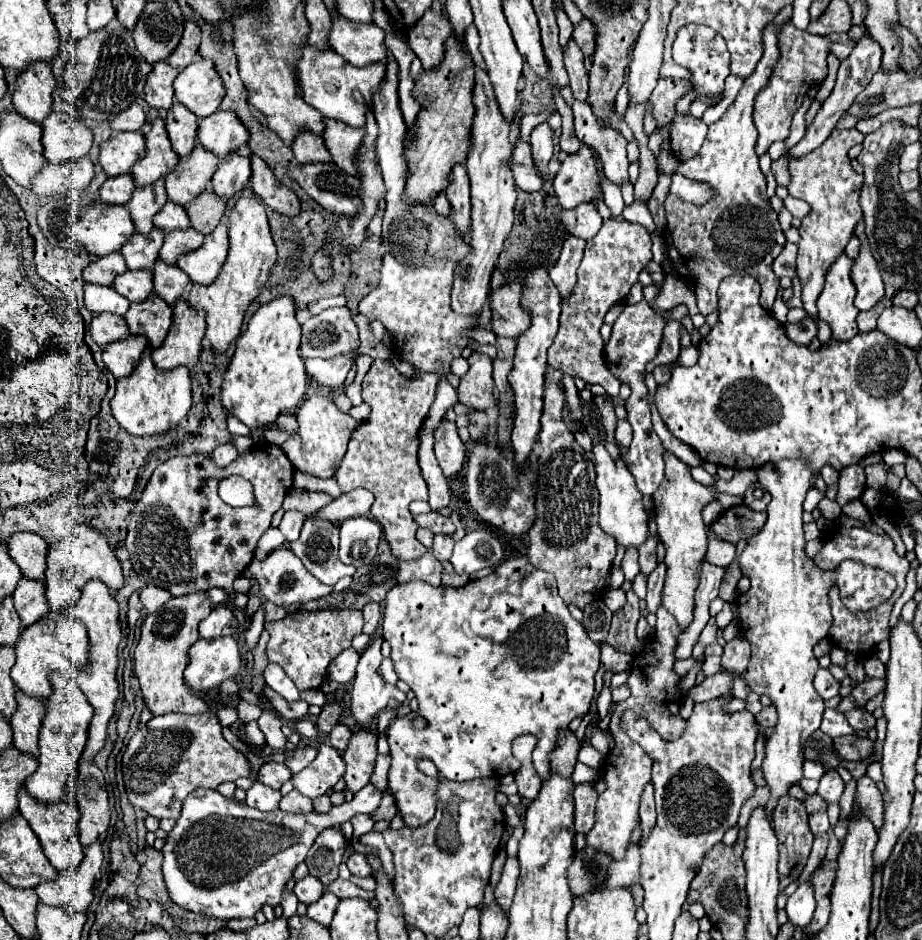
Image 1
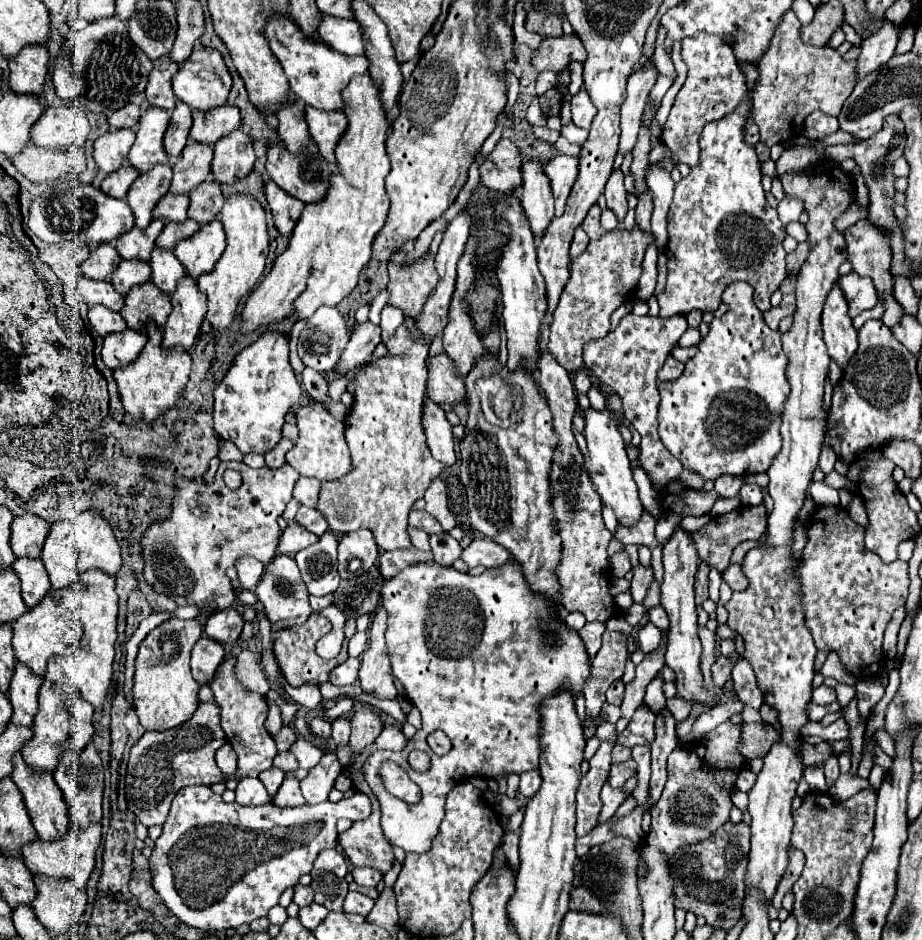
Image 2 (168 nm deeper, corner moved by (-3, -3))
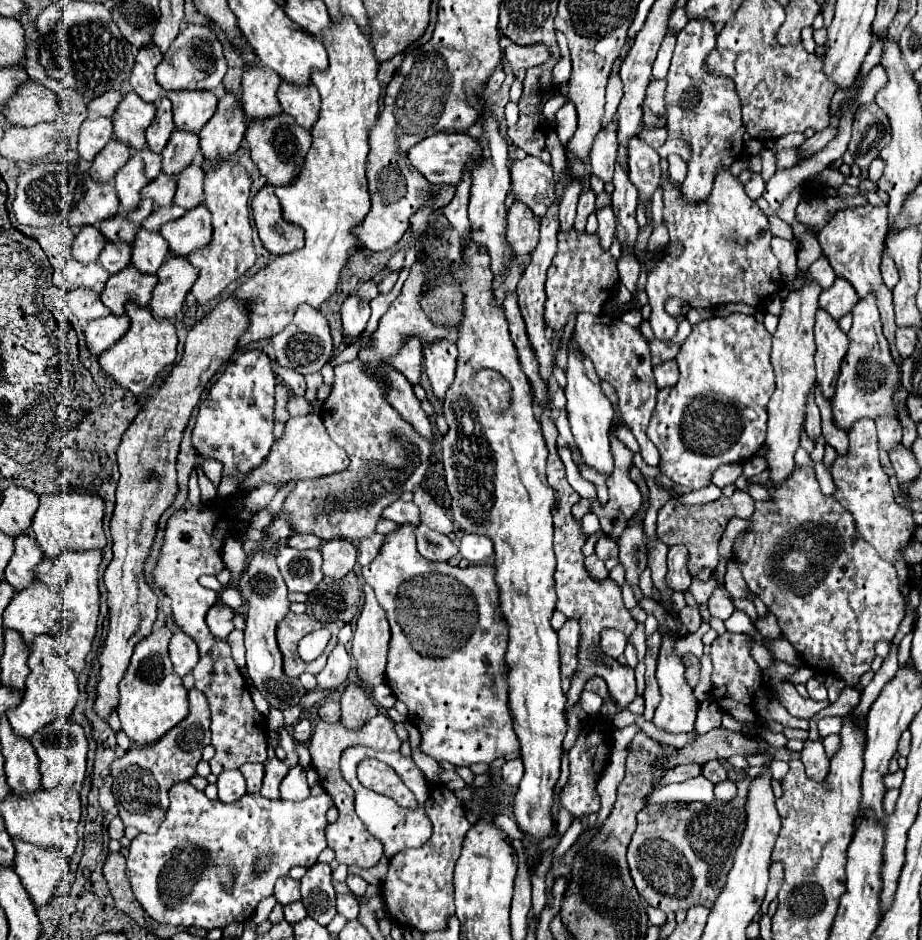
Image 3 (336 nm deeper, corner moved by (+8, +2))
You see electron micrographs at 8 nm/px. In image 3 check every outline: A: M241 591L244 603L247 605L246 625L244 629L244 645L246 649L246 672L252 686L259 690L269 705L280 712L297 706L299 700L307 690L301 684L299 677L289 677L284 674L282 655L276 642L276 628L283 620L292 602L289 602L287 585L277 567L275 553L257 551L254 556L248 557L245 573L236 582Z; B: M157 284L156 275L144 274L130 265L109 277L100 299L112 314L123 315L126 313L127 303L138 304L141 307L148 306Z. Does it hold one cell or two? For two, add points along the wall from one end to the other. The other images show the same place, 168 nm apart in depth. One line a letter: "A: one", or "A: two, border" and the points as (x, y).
A: one
B: one

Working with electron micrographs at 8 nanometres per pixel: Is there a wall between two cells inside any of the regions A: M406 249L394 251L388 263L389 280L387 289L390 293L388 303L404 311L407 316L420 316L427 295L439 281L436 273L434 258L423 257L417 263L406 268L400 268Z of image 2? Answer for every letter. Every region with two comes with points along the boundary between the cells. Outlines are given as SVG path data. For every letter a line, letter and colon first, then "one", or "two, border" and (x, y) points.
A: one

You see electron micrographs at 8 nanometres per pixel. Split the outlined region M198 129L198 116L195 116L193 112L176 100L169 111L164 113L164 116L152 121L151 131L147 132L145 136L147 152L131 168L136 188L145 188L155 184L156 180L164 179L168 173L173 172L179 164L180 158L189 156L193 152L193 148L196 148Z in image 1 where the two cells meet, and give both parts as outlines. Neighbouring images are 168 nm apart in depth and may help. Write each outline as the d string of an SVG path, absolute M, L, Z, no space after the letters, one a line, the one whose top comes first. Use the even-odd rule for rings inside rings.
M175 100L169 111L164 113L163 119L174 152L180 158L189 156L198 141L198 116Z
M163 116L151 122L150 130L145 136L147 152L131 168L136 188L145 188L166 178L180 162L180 156L174 152L169 140Z

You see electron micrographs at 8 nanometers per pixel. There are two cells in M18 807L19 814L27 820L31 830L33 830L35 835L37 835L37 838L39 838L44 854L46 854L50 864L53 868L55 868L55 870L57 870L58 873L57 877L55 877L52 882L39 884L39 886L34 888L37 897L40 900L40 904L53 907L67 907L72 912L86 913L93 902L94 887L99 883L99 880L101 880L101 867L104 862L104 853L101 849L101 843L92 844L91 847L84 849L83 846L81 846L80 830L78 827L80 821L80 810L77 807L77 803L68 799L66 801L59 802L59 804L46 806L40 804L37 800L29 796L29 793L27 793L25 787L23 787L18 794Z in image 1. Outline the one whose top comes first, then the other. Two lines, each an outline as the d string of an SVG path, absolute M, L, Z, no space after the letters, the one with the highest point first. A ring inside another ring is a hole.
M25 787L18 794L19 814L27 820L31 830L39 838L41 847L57 873L69 871L83 861L85 852L80 842L80 810L75 801L68 799L46 806L29 796Z
M101 843L84 848L85 857L75 868L58 873L52 882L34 888L40 904L87 912L93 902L94 887L101 880L104 853Z

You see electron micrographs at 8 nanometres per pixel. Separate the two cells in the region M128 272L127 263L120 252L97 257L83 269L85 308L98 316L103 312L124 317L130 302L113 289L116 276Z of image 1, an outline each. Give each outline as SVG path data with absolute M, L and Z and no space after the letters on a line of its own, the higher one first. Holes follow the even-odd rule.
M113 252L90 262L87 268L83 269L82 278L84 283L111 288L116 276L125 272L128 272L128 268L123 255Z
M84 284L84 302L85 308L93 314L98 316L103 312L111 314L118 314L124 317L130 308L130 302L125 299L116 290L95 284Z

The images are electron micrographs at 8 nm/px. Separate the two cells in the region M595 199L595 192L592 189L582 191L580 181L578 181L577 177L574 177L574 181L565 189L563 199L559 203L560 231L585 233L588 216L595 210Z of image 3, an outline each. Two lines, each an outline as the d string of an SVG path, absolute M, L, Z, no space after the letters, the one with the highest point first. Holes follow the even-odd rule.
M574 177L574 181L565 189L563 199L559 203L558 219L560 222L560 231L574 231L576 206L581 191L581 183L577 177Z
M592 189L589 191L581 191L576 206L576 217L574 221L575 233L585 233L588 216L590 216L595 210L595 199L596 195Z

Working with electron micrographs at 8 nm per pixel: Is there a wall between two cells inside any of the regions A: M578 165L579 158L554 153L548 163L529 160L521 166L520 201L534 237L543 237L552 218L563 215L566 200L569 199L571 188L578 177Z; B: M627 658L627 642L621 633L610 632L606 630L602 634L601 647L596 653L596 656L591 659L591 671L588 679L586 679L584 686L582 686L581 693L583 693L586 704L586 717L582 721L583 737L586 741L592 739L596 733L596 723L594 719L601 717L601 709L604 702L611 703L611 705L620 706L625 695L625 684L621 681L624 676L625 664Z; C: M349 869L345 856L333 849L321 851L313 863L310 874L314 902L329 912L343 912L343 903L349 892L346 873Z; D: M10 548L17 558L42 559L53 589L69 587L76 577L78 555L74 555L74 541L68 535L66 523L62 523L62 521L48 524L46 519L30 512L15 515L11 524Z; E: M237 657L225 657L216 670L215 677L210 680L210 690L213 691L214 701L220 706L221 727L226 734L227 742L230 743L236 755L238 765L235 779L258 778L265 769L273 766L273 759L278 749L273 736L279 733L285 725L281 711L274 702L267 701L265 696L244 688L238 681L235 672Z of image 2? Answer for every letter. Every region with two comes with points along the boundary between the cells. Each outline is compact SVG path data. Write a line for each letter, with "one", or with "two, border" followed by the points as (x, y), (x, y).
A: two, border (543, 164), (542, 171), (549, 182), (555, 215)
B: two, border (620, 680), (614, 680), (605, 690), (606, 701)
C: one
D: two, border (51, 524), (43, 540), (39, 554), (40, 557)
E: two, border (267, 701), (268, 712), (264, 725), (273, 735)

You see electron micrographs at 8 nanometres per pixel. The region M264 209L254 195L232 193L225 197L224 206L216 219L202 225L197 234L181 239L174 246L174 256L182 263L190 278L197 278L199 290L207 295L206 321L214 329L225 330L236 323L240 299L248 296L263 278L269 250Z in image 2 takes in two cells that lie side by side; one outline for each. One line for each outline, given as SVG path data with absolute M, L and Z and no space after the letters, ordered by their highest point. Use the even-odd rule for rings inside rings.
M232 193L225 197L218 218L225 231L226 250L222 252L210 274L202 274L197 278L199 290L207 295L206 321L214 329L225 330L236 323L236 309L240 299L248 296L263 278L269 250L269 233L264 209L260 200L249 193Z
M217 217L202 225L194 236L181 239L181 242L174 246L173 253L184 266L187 275L198 278L213 271L226 247L225 231Z

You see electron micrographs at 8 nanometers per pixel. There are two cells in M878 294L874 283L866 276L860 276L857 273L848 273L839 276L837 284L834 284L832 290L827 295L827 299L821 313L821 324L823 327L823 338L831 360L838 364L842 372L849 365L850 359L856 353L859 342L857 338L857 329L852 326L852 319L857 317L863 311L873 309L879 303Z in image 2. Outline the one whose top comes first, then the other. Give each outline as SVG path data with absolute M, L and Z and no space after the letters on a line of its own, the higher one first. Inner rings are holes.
M851 272L839 276L837 284L843 297L846 298L848 315L851 319L854 319L863 311L873 309L880 302L874 283L869 277Z
M834 284L827 295L821 313L823 338L831 360L838 364L842 372L849 365L850 359L856 353L859 342L857 329L852 326L852 319L848 315L846 298L843 297L838 284Z

